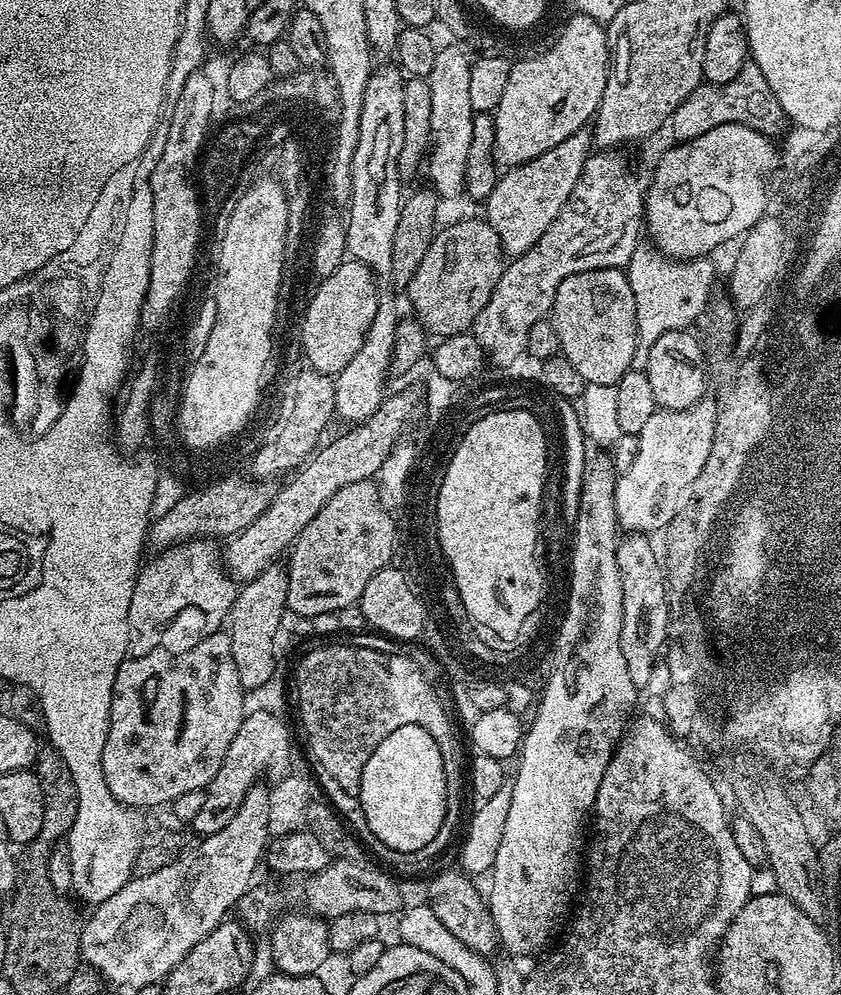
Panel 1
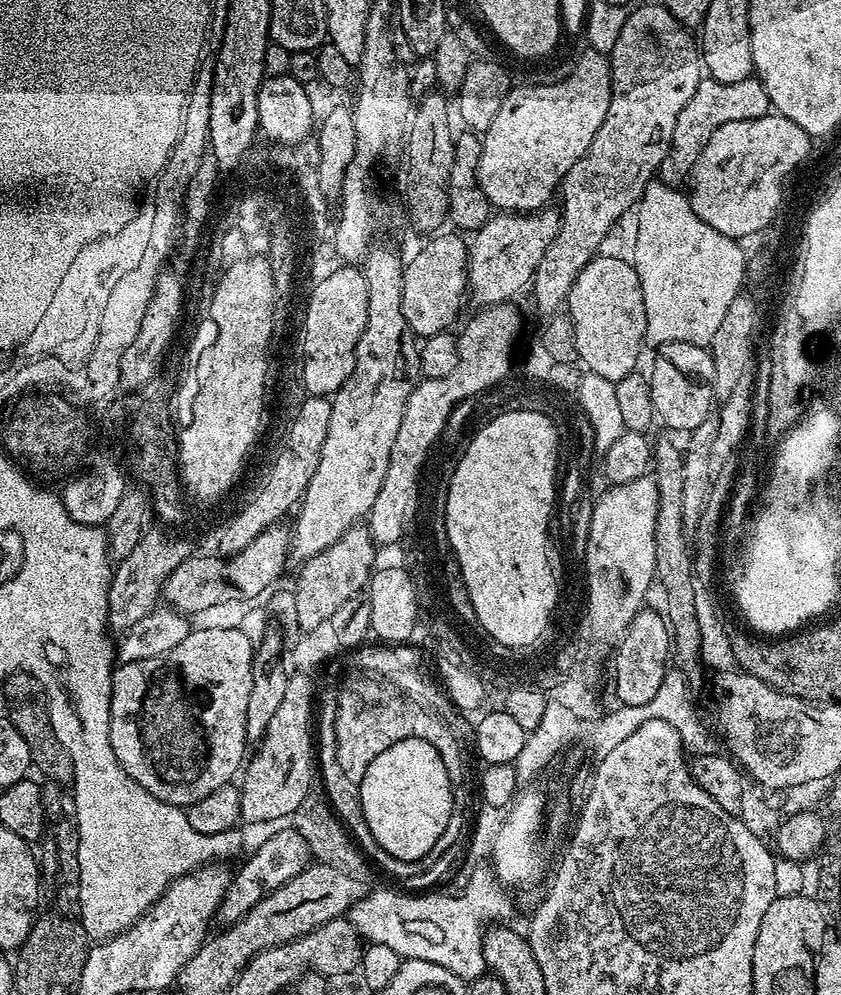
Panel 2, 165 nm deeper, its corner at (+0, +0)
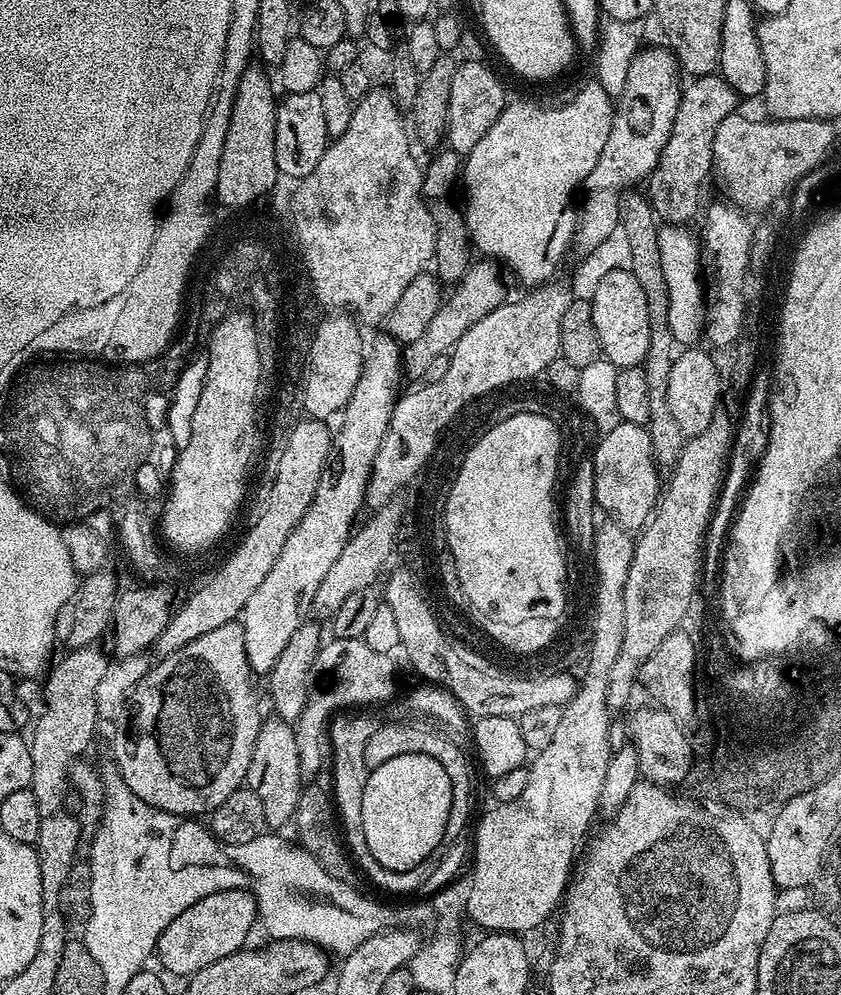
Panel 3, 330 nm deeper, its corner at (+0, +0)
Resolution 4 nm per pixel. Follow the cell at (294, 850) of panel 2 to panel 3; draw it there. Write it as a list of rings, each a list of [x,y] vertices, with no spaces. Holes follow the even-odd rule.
[[[231,888],[215,892],[182,910],[182,914],[162,930],[154,956],[160,959],[161,966],[170,975],[190,978],[198,970],[210,966],[210,962],[218,962],[218,958],[241,951],[249,943],[248,935],[257,924],[256,899],[248,889]]]

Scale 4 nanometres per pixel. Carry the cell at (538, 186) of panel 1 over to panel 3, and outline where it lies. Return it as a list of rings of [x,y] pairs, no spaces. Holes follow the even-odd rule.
[[[488,258],[477,259],[468,267],[464,277],[449,291],[452,293],[449,296],[447,293],[438,314],[434,314],[430,326],[426,326],[426,331],[419,338],[414,338],[414,342],[403,345],[402,368],[407,375],[409,372],[417,378],[423,377],[426,366],[430,366],[434,358],[448,356],[452,347],[458,342],[458,338],[462,338],[462,334],[466,334],[466,330],[470,330],[474,322],[486,318],[490,310],[505,303],[504,280],[500,277],[500,272],[502,273],[501,265]]]

